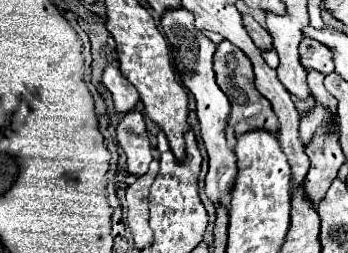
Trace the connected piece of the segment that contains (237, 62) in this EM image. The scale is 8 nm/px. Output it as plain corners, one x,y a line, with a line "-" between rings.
223,41
217,47
217,51
215,51
215,75
217,75
217,85
231,101
229,125
235,129
235,135
241,135
241,133
247,133
253,129
267,129
271,133
277,133
277,129
279,129
277,115
273,111
271,103
255,89
253,65
249,63
249,57
239,47
235,47
229,41

